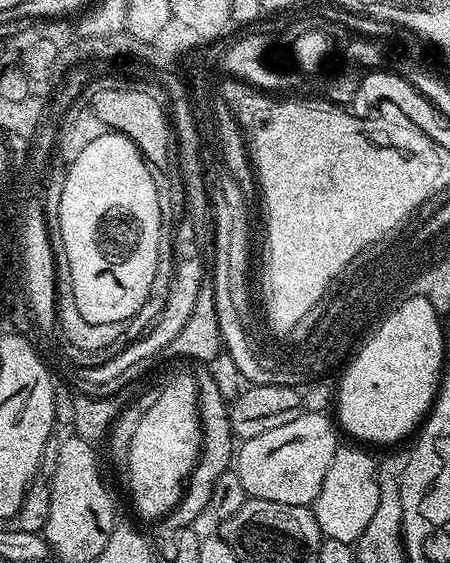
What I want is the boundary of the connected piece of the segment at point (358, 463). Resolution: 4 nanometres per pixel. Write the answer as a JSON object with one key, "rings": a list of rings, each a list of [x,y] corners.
{"rings":[[[340,445],[335,448],[333,461],[329,461],[329,473],[325,473],[321,493],[317,493],[313,504],[315,520],[324,536],[348,545],[357,543],[377,510],[379,471],[376,456],[367,452],[370,450],[359,445],[351,446],[355,447]]]}

